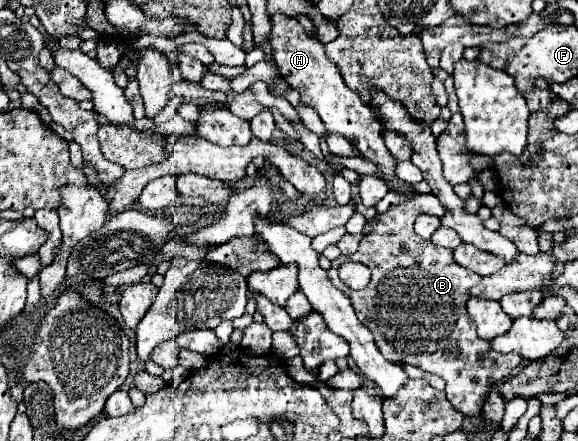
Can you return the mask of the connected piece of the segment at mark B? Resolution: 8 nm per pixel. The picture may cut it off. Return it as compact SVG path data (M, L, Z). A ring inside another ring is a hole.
M419 195L391 207L387 213L379 215L379 223L361 239L353 255L341 255L331 263L329 279L337 289L349 295L359 321L373 331L375 345L387 361L409 363L443 377L447 383L447 399L453 407L465 417L477 417L481 415L491 387L507 379L523 359L515 353L497 355L489 341L479 339L465 311L465 303L471 287L479 283L481 277L455 263L451 249L435 247L413 231L413 223L421 213L445 215L435 195ZM345 261L359 261L371 269L371 281L365 289L353 291L343 285L337 269ZM405 351L409 351L409 355Z

